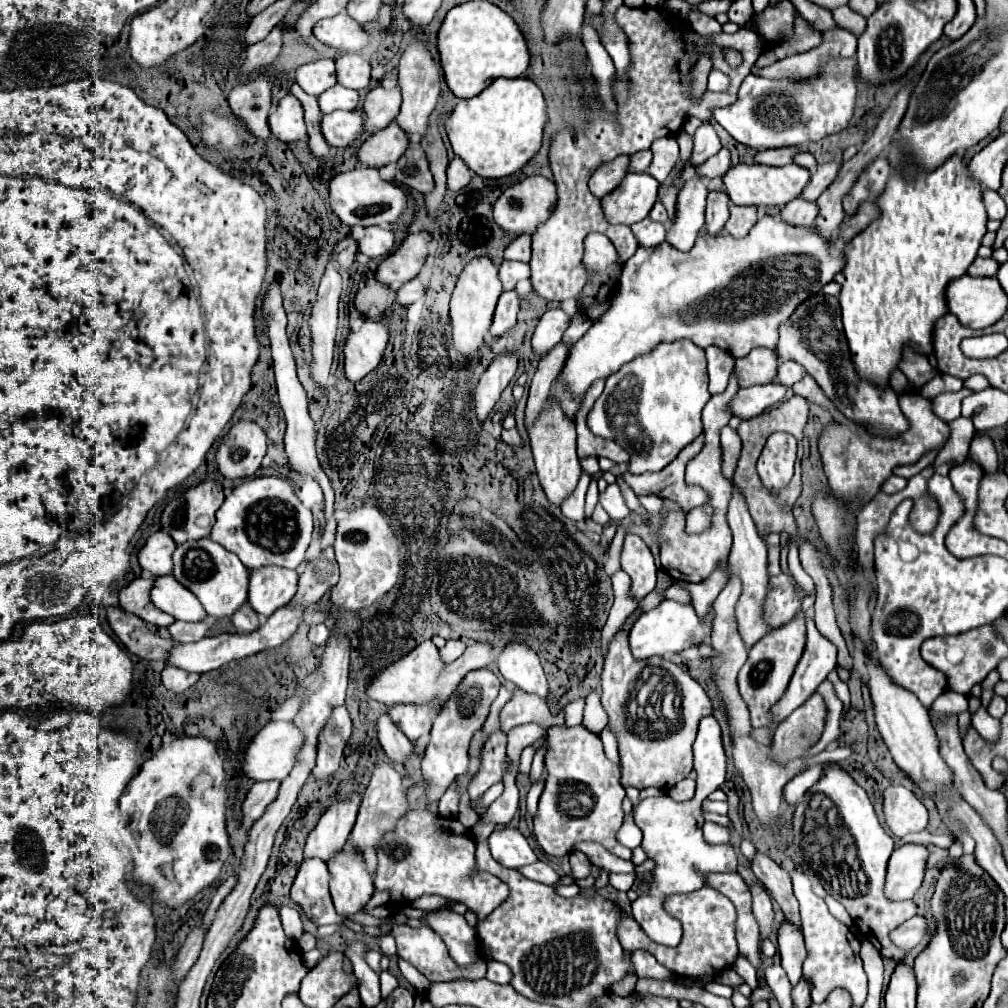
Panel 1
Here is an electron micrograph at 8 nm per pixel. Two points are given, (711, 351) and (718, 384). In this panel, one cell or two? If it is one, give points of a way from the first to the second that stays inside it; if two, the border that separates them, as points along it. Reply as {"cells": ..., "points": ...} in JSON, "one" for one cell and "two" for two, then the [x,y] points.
{"cells":"one","points":[[712,368]]}

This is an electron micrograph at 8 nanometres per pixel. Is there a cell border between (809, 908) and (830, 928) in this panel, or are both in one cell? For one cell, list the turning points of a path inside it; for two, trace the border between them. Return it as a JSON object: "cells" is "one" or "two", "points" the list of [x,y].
{"cells":"one","points":[[816,918]]}

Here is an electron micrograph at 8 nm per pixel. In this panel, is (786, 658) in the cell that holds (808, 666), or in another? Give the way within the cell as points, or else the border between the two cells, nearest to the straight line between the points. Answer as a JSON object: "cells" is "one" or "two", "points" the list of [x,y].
{"cells":"two","points":[[768,727],[772,721],[772,706],[784,695],[804,651],[806,643],[806,617]]}

